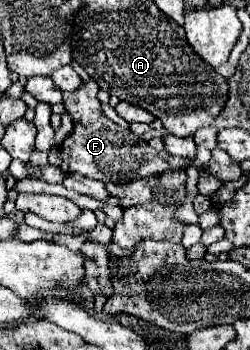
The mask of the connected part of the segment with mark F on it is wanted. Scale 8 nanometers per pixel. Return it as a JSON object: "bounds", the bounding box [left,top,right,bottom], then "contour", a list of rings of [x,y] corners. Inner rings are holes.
{"bounds":[62,81,192,183],"contour":[[[96,81],[82,83],[76,91],[64,93],[64,107],[74,119],[72,135],[62,141],[62,171],[64,173],[76,171],[80,175],[98,179],[102,183],[128,183],[138,177],[160,175],[166,171],[186,169],[188,165],[192,165],[192,161],[186,161],[182,157],[172,157],[166,151],[156,153],[138,135],[106,119],[100,111],[100,101],[96,95],[98,95]]]}

